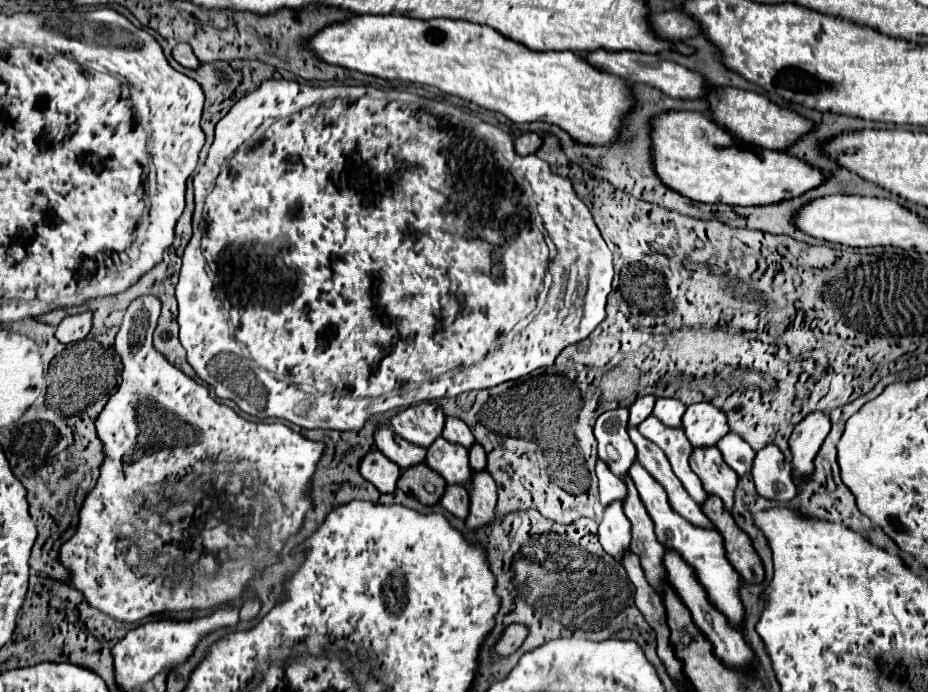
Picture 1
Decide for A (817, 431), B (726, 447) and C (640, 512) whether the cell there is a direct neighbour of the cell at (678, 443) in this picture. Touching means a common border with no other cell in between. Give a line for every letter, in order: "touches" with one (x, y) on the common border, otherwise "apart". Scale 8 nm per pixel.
A: apart
B: apart
C: apart

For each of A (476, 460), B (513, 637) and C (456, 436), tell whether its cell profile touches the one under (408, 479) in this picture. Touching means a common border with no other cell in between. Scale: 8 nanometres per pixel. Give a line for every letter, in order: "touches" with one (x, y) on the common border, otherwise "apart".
A: apart
B: apart
C: apart

